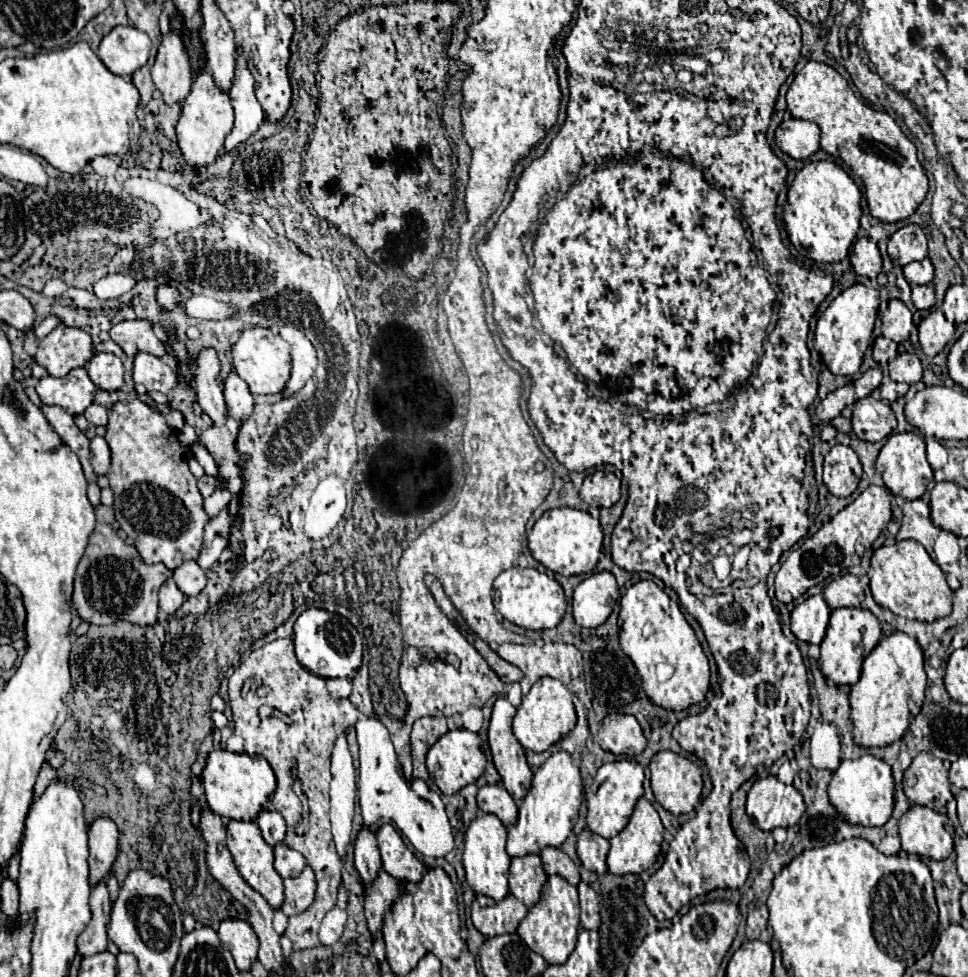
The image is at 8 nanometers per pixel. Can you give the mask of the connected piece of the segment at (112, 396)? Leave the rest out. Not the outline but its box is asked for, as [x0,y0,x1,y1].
[95,390,119,408]

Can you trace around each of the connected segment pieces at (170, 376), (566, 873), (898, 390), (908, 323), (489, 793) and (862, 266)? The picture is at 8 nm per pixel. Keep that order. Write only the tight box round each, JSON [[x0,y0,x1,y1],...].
[[133,352,177,394],[539,846,579,886],[879,381,909,402],[883,300,913,342],[477,784,517,826],[849,238,881,278]]

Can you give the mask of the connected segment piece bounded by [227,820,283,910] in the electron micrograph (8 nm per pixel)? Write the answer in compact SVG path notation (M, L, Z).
M231 820L231 824L227 826L227 846L229 846L233 862L239 870L239 874L245 878L245 882L253 890L257 890L269 902L269 906L273 910L281 908L281 904L283 904L283 878L273 868L273 848L263 840L257 822Z

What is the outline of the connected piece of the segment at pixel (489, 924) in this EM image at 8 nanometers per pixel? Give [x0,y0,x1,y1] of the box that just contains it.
[471,894,527,936]

